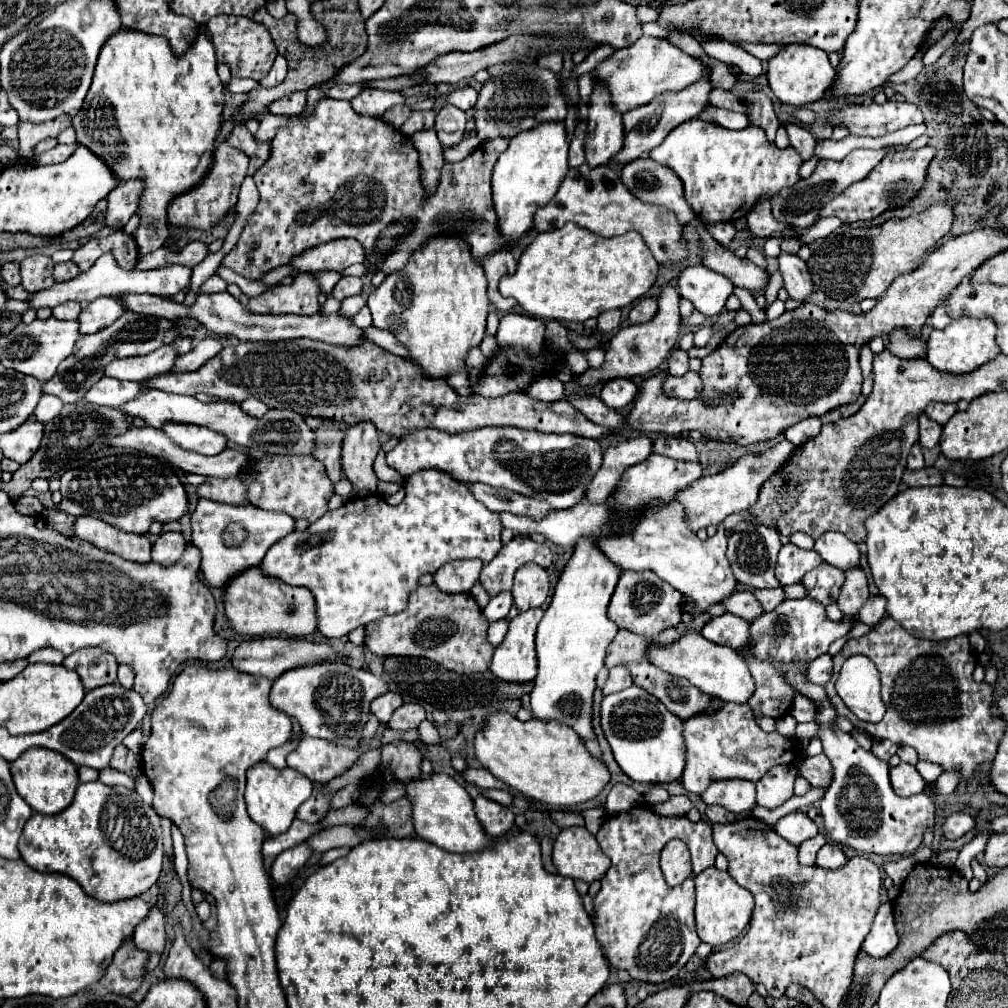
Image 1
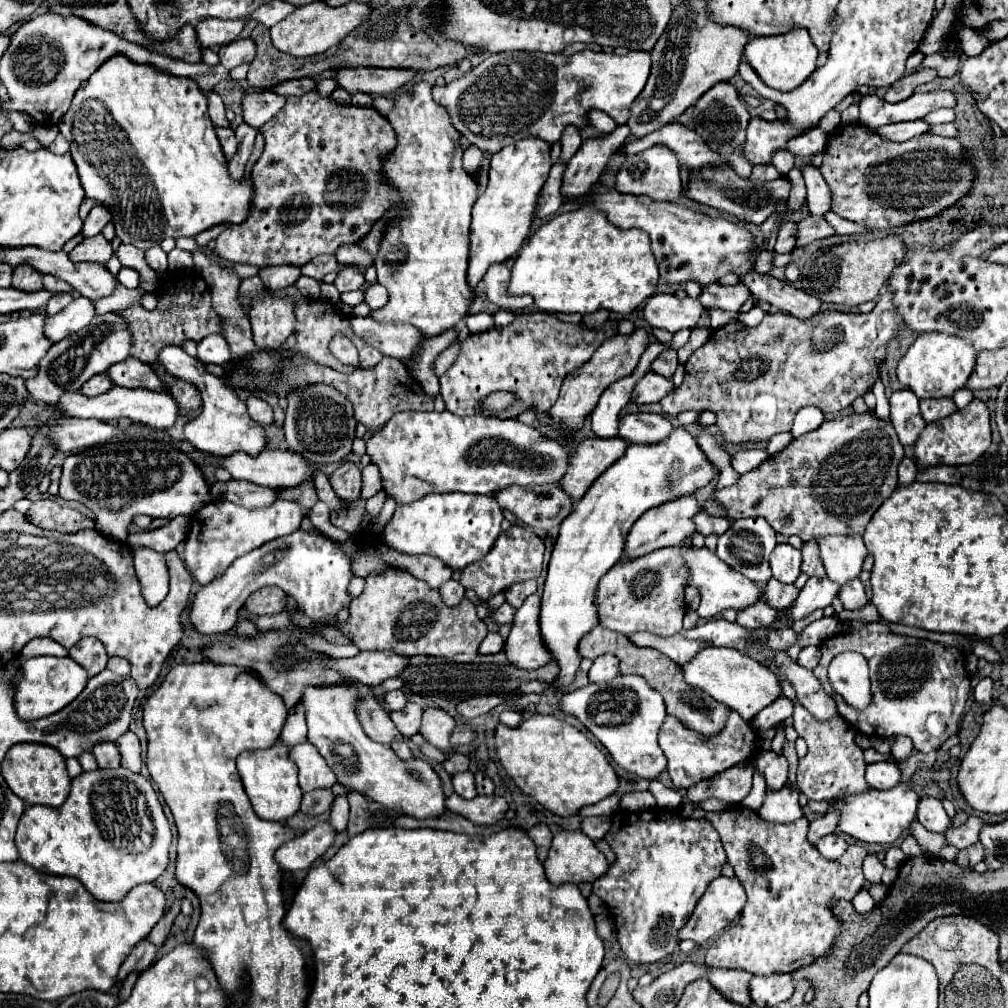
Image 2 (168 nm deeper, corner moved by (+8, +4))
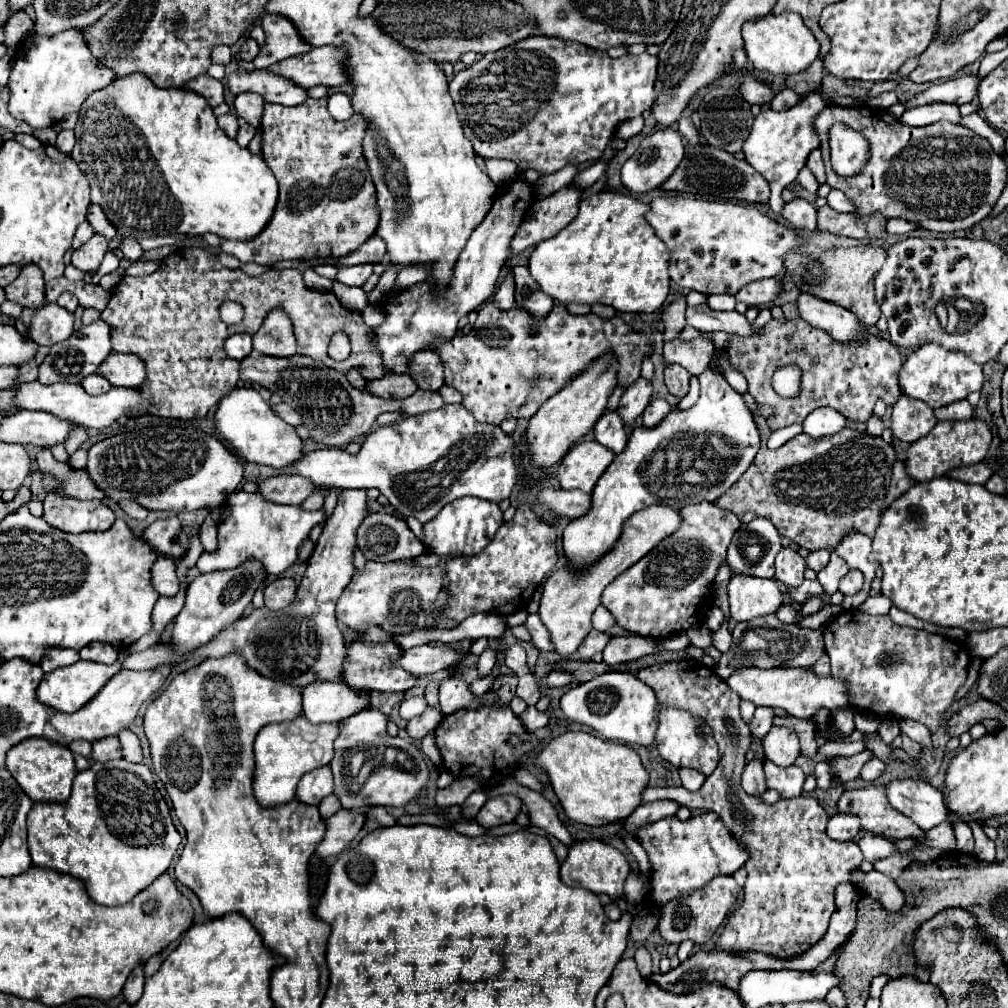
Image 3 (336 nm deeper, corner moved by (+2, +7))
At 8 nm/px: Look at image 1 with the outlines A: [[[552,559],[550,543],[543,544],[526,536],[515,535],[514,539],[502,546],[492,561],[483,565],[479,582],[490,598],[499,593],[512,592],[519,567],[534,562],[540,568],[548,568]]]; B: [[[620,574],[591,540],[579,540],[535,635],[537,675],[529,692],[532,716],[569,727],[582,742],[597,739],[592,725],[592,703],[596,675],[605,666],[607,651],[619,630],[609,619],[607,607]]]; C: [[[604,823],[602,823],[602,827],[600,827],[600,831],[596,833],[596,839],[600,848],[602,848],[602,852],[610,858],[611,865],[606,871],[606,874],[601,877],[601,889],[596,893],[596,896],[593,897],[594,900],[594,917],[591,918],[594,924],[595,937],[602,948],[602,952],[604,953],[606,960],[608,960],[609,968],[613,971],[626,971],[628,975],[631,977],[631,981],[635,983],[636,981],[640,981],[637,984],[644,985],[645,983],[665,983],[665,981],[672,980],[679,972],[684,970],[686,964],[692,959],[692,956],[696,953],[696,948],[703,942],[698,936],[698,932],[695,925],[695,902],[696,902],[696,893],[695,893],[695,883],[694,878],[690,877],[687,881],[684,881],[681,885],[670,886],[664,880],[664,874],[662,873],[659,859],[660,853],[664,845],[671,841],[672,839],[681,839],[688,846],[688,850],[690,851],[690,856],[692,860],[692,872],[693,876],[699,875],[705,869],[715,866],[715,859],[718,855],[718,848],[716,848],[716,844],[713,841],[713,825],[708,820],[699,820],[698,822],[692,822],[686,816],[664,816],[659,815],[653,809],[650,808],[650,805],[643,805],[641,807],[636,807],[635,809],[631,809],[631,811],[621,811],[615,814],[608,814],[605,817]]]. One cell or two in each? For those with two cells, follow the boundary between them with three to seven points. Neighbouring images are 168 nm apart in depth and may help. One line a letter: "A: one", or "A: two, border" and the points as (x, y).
A: one
B: one
C: one

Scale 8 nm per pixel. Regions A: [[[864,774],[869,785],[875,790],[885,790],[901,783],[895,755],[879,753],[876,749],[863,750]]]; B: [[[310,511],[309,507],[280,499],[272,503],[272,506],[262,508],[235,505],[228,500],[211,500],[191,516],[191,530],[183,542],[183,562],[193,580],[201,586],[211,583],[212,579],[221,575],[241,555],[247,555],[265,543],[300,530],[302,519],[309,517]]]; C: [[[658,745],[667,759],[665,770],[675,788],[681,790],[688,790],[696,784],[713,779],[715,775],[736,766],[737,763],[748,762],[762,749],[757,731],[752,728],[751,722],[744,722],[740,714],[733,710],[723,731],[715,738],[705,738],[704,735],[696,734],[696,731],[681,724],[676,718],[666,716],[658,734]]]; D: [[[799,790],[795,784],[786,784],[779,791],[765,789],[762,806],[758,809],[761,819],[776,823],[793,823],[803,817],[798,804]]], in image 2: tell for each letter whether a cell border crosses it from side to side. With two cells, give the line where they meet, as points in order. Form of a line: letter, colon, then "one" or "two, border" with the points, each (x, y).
A: two, border (896, 762), (870, 762), (864, 766)
B: one
C: one
D: one

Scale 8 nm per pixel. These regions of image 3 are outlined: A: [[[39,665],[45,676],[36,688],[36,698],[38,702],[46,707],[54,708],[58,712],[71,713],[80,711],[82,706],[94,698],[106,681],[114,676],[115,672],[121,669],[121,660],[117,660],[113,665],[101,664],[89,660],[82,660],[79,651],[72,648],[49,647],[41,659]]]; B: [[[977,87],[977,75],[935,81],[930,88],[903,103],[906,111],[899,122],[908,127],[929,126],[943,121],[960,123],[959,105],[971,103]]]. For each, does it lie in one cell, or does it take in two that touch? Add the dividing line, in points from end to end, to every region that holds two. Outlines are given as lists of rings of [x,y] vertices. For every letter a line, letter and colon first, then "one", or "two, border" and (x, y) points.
A: two, border (80, 659), (62, 666), (45, 673)
B: two, border (958, 105), (955, 103), (934, 102), (906, 109)

